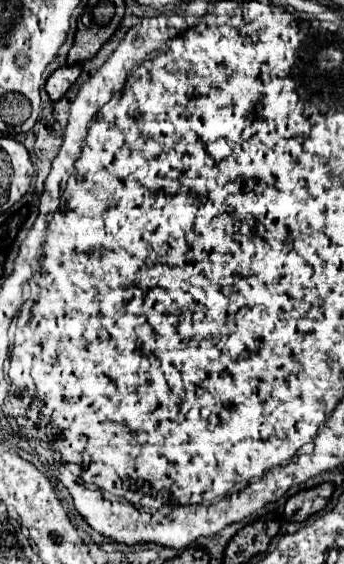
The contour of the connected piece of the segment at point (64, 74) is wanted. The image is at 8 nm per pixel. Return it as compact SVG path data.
M75 64L75 66L63 66L63 68L55 70L51 74L51 78L47 80L47 84L45 84L45 90L47 90L51 102L61 100L67 94L67 90L77 82L79 74L81 74L81 66L79 64Z

